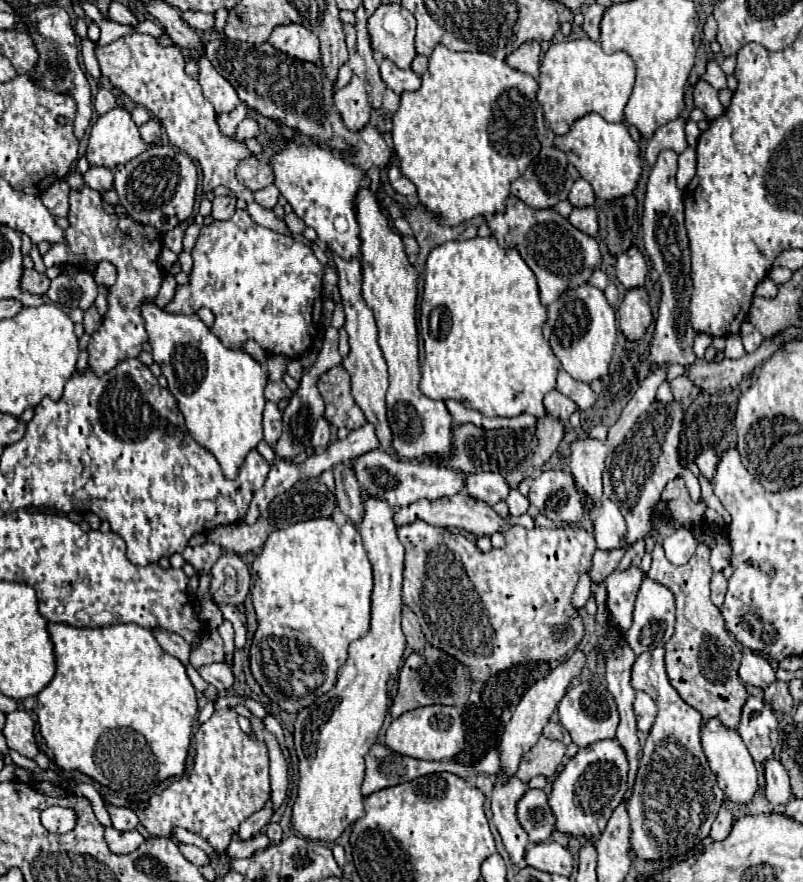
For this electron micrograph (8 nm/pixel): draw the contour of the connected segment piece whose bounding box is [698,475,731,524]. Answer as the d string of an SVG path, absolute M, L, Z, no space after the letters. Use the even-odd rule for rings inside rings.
M702 475L698 478L701 486L701 496L706 502L708 507L714 508L724 519L726 524L731 522L731 516L724 509L719 499L713 493L713 487L711 483Z

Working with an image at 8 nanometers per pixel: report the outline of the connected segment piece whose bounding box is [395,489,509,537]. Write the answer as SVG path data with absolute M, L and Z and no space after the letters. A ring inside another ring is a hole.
M465 489L461 493L457 493L457 495L453 495L453 497L443 497L443 499L437 499L437 501L415 501L409 507L403 507L403 509L399 509L395 513L395 525L399 525L399 527L407 525L407 523L413 523L417 519L423 519L429 525L457 527L457 529L465 529L465 531L469 531L473 535L487 535L487 537L491 537L497 531L505 533L509 529L507 517L497 515L491 505L485 505L485 501L469 497L469 493Z

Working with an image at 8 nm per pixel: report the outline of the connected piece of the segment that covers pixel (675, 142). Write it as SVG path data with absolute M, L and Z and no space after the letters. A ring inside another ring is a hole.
M675 119L665 123L655 131L655 135L647 141L645 147L645 159L649 165L655 165L657 155L663 149L673 149L675 153L681 153L687 147L685 143L685 119Z

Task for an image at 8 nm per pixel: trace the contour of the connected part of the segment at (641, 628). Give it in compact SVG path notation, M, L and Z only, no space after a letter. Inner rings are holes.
M645 577L641 583L641 591L637 593L633 623L625 633L629 647L635 651L635 655L641 655L657 645L663 647L673 635L673 625L675 625L673 593L667 587Z

